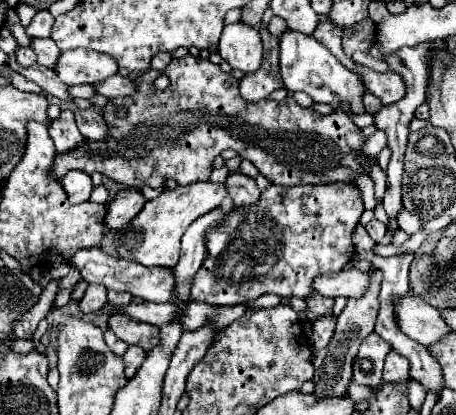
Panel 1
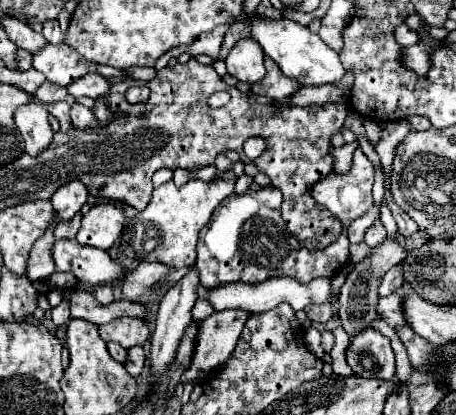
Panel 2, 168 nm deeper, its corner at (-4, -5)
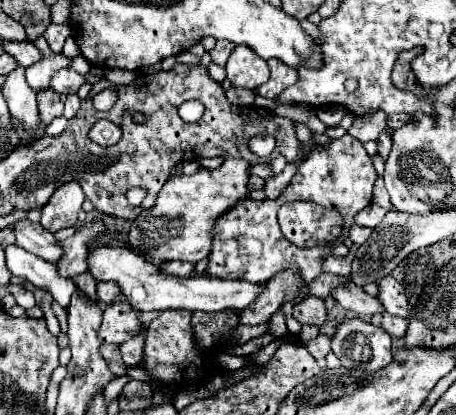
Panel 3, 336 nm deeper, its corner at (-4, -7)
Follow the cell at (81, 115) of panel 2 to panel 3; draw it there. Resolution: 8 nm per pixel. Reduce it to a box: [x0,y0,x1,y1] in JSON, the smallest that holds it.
[63,95,79,119]

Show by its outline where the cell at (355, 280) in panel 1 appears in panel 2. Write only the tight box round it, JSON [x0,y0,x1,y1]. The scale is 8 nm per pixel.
[197,277,331,313]

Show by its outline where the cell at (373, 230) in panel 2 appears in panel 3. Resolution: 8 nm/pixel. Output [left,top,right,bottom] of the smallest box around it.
[349,225,371,245]

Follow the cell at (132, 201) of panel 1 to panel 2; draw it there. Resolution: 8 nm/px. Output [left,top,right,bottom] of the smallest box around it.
[77,201,125,249]

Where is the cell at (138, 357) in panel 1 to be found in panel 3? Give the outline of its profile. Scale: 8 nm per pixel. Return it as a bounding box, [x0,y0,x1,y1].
[119,335,143,367]

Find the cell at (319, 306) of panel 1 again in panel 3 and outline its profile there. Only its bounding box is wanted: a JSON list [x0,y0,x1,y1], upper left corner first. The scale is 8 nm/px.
[293,295,327,327]

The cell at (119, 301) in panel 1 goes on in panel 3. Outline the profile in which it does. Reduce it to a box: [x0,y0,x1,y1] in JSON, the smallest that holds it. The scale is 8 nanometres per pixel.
[159,261,193,277]

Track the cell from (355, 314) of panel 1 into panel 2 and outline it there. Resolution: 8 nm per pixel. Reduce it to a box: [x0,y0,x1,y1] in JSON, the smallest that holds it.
[337,229,431,337]

